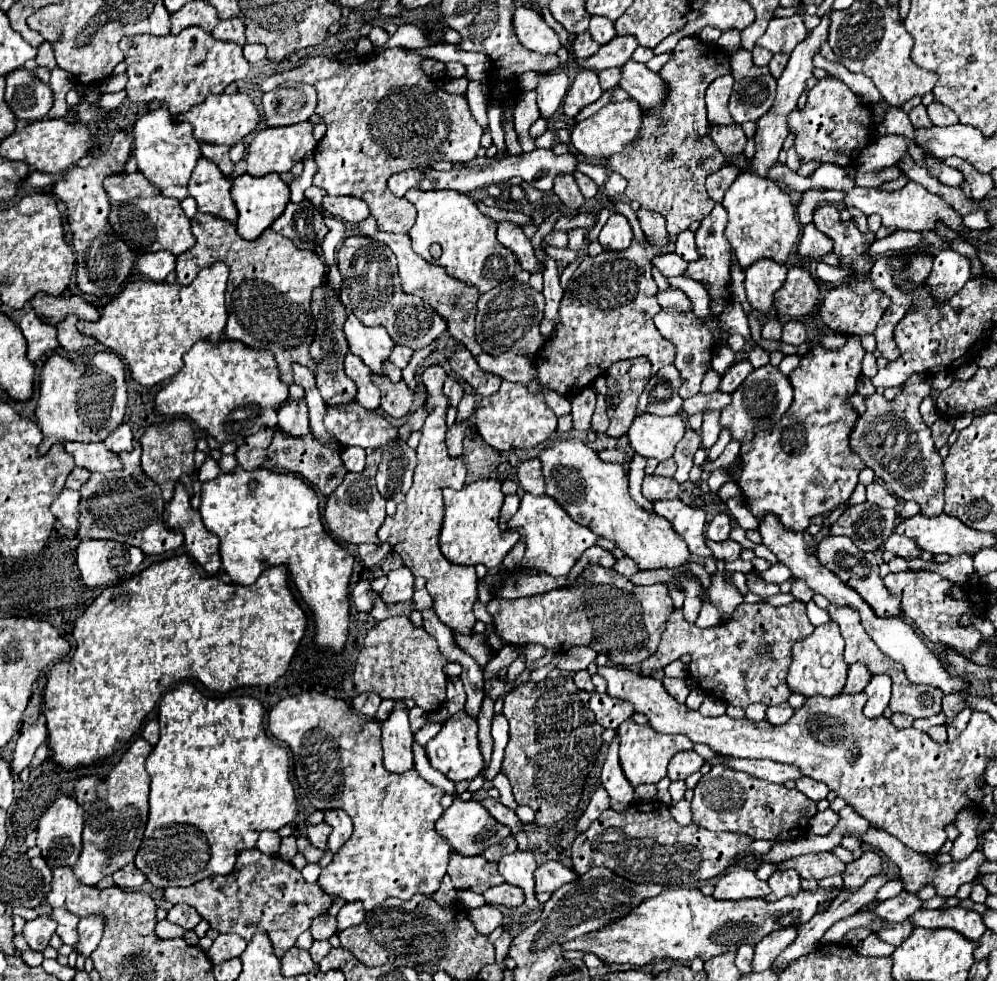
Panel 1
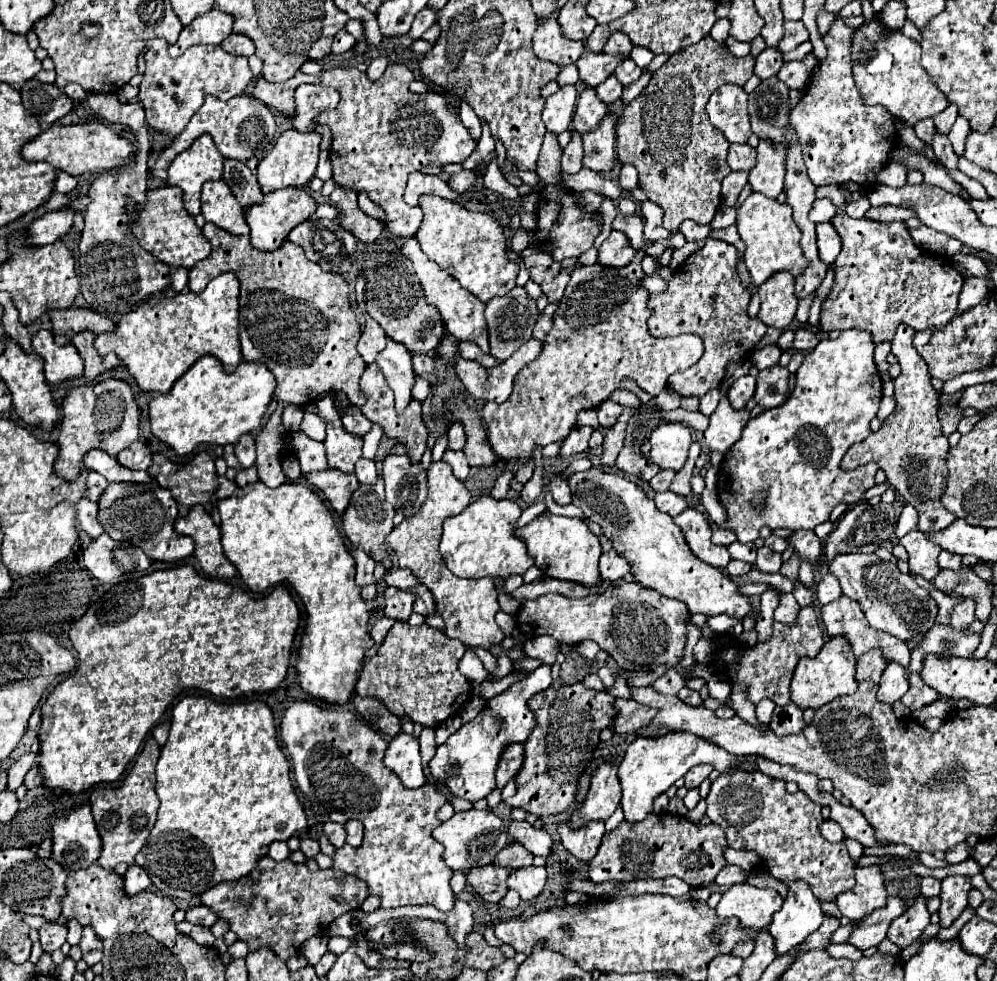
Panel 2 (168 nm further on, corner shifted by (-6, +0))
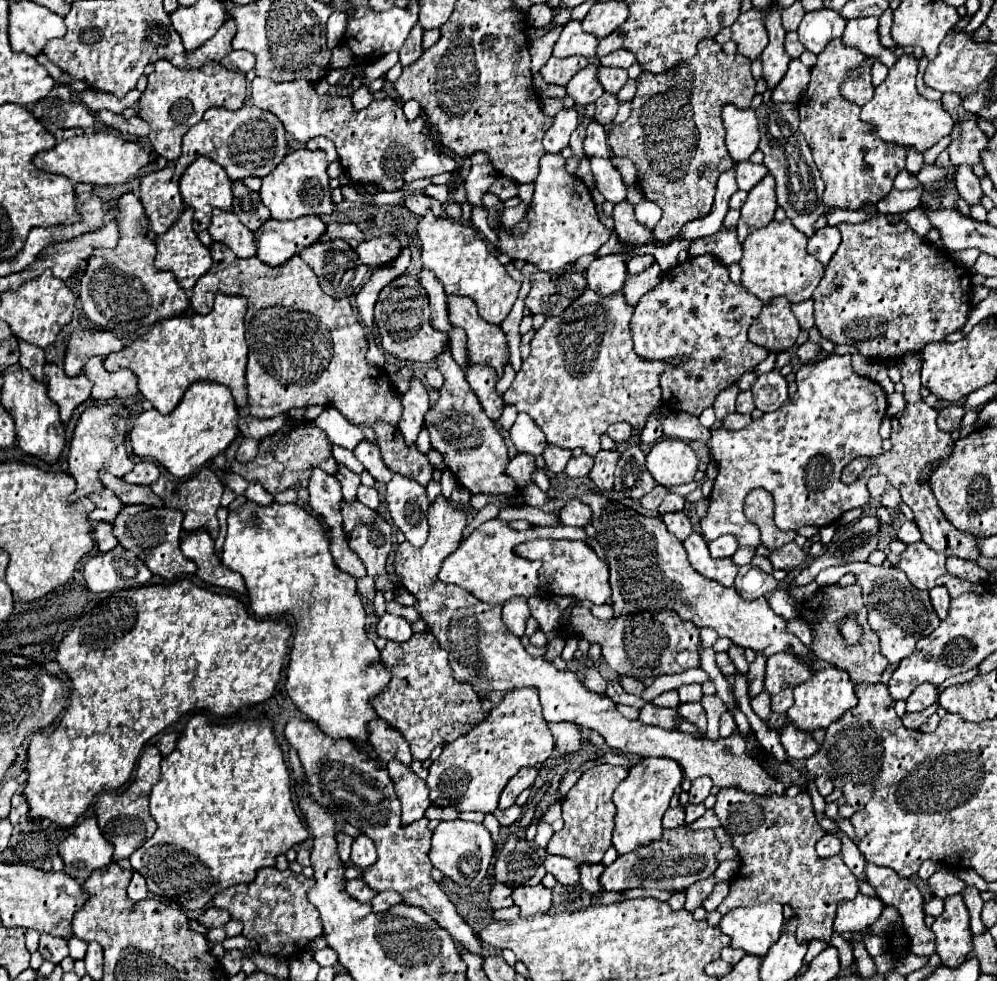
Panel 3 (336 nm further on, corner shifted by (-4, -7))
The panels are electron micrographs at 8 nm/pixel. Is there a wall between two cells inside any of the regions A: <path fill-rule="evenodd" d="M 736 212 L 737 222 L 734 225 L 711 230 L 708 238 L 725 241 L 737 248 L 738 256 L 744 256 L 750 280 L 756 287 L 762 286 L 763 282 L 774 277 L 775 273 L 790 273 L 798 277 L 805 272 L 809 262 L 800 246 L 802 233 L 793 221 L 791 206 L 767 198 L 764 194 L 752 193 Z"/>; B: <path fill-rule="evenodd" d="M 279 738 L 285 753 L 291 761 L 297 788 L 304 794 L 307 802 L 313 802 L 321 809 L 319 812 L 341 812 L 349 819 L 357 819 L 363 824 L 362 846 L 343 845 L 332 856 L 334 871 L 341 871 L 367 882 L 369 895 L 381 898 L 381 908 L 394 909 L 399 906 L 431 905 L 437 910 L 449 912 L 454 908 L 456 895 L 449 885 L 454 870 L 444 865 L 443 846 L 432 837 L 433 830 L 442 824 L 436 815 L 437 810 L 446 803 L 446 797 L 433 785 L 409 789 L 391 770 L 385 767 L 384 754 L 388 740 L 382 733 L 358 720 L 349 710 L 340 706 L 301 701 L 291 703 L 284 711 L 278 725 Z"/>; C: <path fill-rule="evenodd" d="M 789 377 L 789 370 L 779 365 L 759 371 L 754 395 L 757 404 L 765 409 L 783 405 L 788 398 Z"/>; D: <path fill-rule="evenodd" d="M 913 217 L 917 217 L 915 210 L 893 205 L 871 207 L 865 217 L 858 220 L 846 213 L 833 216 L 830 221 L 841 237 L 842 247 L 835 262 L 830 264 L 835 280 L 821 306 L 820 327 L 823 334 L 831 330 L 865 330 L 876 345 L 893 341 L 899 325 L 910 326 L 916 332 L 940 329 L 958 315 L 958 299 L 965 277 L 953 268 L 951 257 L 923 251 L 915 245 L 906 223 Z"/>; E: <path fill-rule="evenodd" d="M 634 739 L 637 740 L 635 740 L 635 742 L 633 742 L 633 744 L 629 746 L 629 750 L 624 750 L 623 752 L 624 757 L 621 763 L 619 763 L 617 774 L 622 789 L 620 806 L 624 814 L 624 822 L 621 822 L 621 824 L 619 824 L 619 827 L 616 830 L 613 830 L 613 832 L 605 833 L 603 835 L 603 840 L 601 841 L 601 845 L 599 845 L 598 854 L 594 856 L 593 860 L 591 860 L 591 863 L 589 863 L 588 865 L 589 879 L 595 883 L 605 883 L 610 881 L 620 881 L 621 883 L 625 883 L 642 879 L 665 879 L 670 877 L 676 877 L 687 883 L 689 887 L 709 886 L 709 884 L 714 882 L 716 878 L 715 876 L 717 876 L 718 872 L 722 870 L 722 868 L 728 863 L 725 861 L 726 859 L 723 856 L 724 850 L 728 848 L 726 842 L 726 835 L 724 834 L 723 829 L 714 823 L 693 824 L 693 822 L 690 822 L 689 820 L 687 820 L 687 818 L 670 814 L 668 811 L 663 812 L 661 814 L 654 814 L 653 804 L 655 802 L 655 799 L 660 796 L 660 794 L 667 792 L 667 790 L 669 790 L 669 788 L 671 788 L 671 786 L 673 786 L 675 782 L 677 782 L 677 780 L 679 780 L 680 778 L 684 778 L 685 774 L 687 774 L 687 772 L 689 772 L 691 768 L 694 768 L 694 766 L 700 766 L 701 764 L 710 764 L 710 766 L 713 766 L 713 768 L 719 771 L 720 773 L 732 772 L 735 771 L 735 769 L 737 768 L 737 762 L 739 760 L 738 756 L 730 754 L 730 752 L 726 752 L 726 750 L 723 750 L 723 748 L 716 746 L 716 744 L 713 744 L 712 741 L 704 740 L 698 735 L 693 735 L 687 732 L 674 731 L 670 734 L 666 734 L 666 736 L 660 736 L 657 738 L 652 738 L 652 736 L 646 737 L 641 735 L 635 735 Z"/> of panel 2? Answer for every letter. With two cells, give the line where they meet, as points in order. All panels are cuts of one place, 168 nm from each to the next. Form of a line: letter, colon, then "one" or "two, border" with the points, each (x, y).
A: two, border (736, 223), (738, 236), (744, 243), (744, 255)
B: one
C: one
D: two, border (865, 217), (884, 222), (891, 220), (905, 221)
E: two, border (653, 814), (651, 813), (640, 821), (624, 821)

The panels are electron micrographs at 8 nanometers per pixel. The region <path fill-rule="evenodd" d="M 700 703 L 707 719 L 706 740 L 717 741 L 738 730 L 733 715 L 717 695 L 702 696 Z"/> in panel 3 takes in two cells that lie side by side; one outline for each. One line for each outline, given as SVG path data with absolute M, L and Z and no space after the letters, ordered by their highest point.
M717 695L702 696L700 700L701 706L705 710L707 719L706 740L717 741L720 738L719 725L720 718L727 708L717 697Z
M725 711L720 718L720 725L719 725L719 733L720 738L725 738L731 736L733 732L738 730L735 719L729 711Z

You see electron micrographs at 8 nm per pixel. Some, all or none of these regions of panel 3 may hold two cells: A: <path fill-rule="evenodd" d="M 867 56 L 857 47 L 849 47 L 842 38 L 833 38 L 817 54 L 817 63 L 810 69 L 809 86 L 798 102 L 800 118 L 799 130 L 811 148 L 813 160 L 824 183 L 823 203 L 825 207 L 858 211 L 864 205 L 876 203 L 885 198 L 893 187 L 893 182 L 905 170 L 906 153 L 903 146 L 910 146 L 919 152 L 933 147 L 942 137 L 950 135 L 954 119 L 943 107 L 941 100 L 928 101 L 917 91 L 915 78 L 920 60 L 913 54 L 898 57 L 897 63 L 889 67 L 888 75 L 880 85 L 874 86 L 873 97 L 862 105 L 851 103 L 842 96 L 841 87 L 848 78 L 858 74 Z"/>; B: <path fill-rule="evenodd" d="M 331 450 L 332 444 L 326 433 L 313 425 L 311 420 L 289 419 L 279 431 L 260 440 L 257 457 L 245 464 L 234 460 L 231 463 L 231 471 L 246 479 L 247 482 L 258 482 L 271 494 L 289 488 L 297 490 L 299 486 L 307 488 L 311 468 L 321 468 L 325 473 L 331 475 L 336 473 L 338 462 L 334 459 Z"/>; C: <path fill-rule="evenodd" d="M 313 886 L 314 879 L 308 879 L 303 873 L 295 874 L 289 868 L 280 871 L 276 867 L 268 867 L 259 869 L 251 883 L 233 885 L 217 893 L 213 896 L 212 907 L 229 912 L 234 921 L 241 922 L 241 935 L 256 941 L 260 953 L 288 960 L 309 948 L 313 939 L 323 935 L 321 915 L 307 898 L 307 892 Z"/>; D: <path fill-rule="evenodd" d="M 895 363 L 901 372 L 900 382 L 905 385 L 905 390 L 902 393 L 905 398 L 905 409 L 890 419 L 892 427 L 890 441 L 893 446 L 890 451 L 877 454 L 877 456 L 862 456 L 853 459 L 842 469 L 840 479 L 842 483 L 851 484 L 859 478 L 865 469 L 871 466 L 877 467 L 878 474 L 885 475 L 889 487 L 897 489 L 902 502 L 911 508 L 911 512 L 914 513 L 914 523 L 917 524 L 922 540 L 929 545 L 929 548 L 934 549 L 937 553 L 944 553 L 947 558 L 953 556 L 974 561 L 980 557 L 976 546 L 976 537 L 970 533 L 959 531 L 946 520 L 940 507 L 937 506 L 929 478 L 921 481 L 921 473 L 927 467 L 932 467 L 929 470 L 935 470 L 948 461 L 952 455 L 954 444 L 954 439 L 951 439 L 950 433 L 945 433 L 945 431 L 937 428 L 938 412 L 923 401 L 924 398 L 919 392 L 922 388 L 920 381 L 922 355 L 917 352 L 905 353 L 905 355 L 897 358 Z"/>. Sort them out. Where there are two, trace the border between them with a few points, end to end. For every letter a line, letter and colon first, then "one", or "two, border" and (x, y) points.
A: two, border (860, 108), (859, 117), (871, 123), (882, 140), (902, 146)
B: one
C: one
D: one

